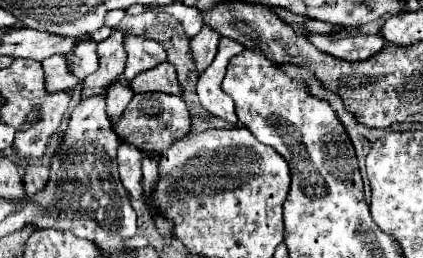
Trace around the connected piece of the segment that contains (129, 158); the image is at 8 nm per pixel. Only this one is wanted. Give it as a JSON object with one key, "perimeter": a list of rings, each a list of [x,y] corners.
{"perimeter":[[[126,142],[120,144],[118,148],[120,180],[133,199],[141,199],[143,196],[141,159],[142,151],[138,148]]]}

